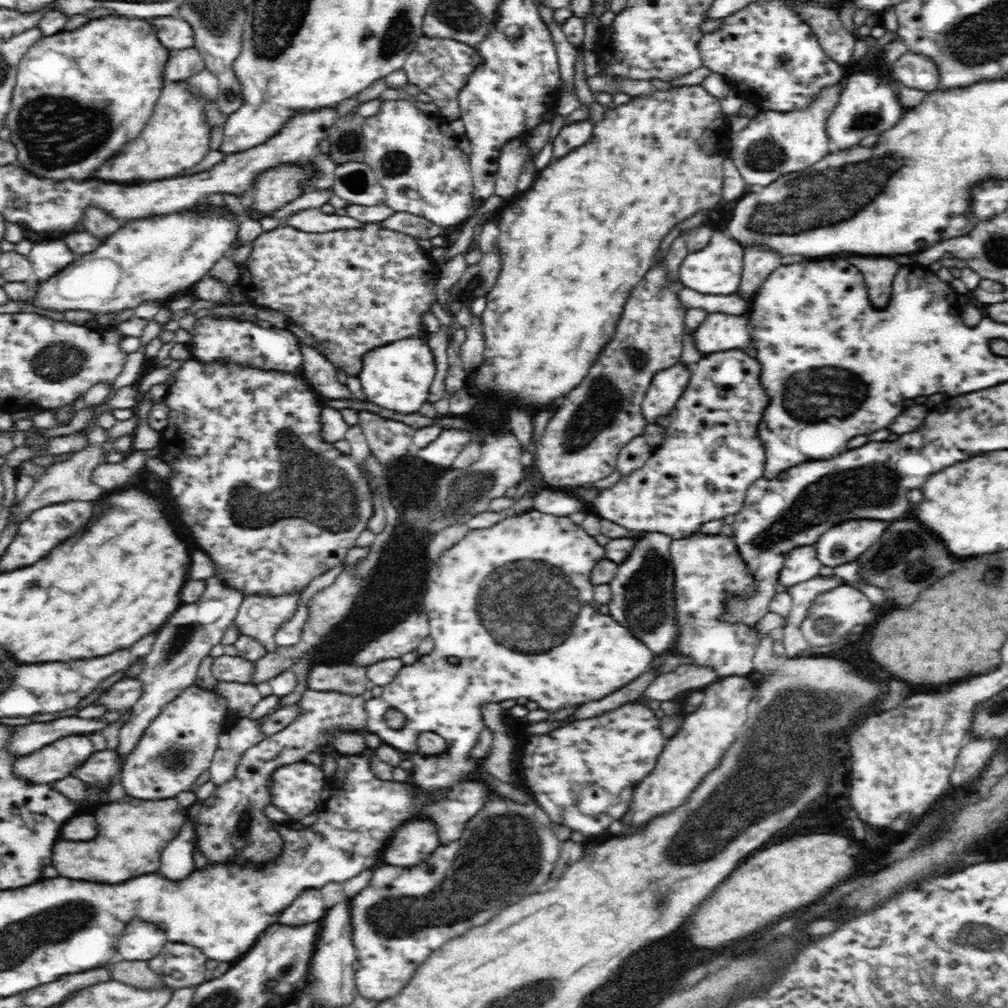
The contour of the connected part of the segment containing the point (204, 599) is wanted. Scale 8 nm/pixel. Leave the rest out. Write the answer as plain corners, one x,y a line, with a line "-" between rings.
214,575
204,582
206,589
203,596
190,605
180,606
174,612
174,618
170,618
166,626
162,626
154,634
156,642
152,644
150,653
143,657
142,670
136,677
142,682
143,693
132,706
128,722
120,728
118,746
115,748
123,758
127,758
134,750
140,737
162,712
164,705
194,684
200,661
210,655
214,646
221,643
225,631
235,622
244,595
226,586
226,582
223,583

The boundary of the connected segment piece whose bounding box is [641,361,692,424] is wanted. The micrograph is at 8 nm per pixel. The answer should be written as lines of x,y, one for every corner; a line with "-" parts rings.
680,361
672,368
658,372
642,401
642,416
647,424
656,424
660,416
670,414
690,383
692,369

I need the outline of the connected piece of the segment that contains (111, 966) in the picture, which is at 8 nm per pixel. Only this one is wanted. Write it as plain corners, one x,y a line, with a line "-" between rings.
120,958
104,966
111,978
140,989
166,988
164,979
148,966
148,961
124,961

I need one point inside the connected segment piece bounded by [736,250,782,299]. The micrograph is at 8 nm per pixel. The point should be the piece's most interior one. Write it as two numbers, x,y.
757,264

